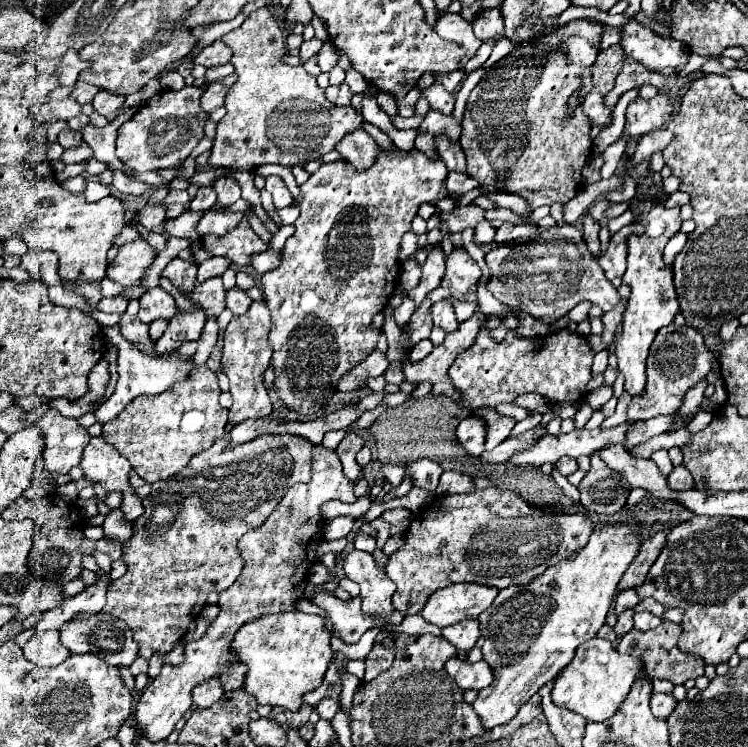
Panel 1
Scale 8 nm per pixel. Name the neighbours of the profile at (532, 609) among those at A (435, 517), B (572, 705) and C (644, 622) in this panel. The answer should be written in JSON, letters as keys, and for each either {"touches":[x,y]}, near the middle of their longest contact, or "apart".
{"A":{"touches":[551,565]},"B":{"touches":[573,655]},"C":"apart"}

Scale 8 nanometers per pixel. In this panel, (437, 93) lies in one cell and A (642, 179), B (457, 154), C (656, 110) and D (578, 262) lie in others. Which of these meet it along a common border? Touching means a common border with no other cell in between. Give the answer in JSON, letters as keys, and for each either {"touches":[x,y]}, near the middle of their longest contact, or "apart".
{"A":"apart","B":"apart","C":"apart","D":"apart"}

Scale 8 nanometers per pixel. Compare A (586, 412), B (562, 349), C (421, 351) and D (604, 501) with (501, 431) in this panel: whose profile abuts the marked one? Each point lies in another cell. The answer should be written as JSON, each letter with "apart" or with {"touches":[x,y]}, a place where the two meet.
{"A":"apart","B":{"touches":[483,407]},"C":"apart","D":"apart"}

